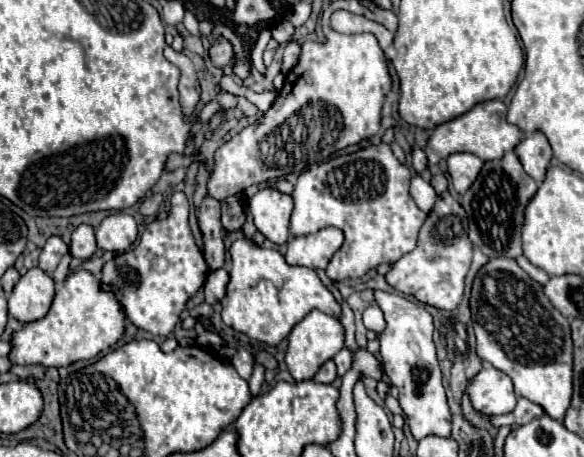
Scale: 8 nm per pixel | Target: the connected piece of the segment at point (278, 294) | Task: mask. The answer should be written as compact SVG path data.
M233 241L229 255L231 273L225 295L227 303L223 301L223 323L235 331L269 345L279 345L293 325L297 325L311 309L319 309L329 315L337 315L341 311L315 269L289 265L279 251L253 247L249 241Z

